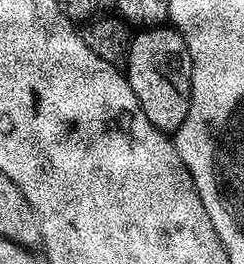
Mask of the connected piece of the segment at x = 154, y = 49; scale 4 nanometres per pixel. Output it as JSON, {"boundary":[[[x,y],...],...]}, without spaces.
{"boundary":[[[168,25],[138,29],[132,35],[123,70],[147,120],[151,120],[151,124],[164,134],[172,135],[177,131],[187,118],[192,99],[191,53],[184,35]]]}

